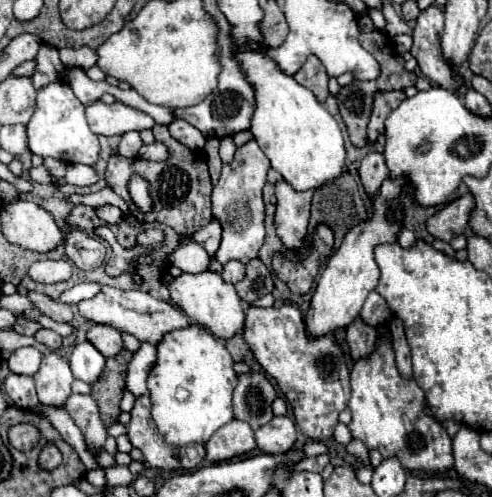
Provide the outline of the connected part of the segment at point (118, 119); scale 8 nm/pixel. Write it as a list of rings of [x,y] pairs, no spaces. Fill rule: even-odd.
[[[97,100],[95,104],[85,106],[85,116],[91,132],[103,136],[115,136],[115,134],[125,134],[131,130],[145,130],[155,126],[155,120],[149,114],[139,112],[123,102],[105,104]]]

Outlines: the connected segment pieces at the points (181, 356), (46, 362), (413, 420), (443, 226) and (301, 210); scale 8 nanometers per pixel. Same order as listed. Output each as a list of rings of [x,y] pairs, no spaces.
[[[189,326],[181,330],[169,332],[157,346],[157,362],[147,378],[149,396],[153,402],[153,420],[159,430],[159,434],[175,446],[187,446],[187,444],[205,444],[223,424],[233,420],[233,390],[237,386],[237,374],[233,370],[233,358],[229,350],[225,348],[225,340],[215,338],[209,330],[201,326]]]
[[[47,352],[43,356],[41,368],[33,378],[41,404],[63,406],[67,402],[67,396],[71,396],[73,374],[69,364],[57,352]]]
[[[379,338],[375,352],[369,358],[355,362],[351,370],[351,424],[353,438],[361,440],[369,450],[379,450],[383,458],[399,458],[407,472],[437,472],[443,474],[453,468],[451,438],[447,432],[423,412],[425,396],[415,380],[399,376],[395,354],[387,338]]]
[[[465,194],[465,196],[457,198],[457,200],[453,200],[451,204],[447,204],[435,216],[431,216],[427,220],[427,230],[435,238],[449,242],[453,236],[463,234],[463,230],[467,228],[469,218],[471,218],[473,208],[475,208],[473,194]]]
[[[285,180],[275,184],[277,210],[275,210],[275,230],[287,250],[303,252],[307,248],[307,228],[311,216],[311,196],[313,192],[297,192]]]

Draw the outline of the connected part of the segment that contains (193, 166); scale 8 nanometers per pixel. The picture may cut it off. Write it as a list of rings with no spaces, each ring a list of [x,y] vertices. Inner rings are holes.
[[[157,124],[153,128],[155,140],[163,142],[169,150],[169,158],[165,162],[149,162],[149,160],[141,160],[141,158],[125,158],[125,156],[111,156],[107,170],[105,170],[105,182],[107,186],[119,194],[129,210],[133,212],[133,216],[141,222],[159,222],[159,224],[167,224],[171,226],[179,236],[191,236],[193,232],[197,232],[199,228],[203,228],[205,224],[209,224],[213,220],[211,216],[211,178],[209,178],[209,170],[207,170],[207,158],[201,150],[189,150],[187,146],[179,144],[175,138],[171,138],[167,126]],[[133,172],[139,172],[145,180],[151,182],[151,196],[155,202],[155,208],[151,212],[141,212],[129,198],[129,190],[127,190],[127,182],[131,178]]]

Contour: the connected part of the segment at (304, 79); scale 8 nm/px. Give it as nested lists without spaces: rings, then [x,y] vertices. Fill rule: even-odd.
[[[309,56],[307,62],[303,64],[303,68],[295,74],[295,80],[299,84],[303,84],[305,88],[311,88],[311,92],[315,94],[315,98],[323,104],[325,98],[329,96],[329,90],[327,90],[327,72],[321,64],[321,60],[317,56]]]

